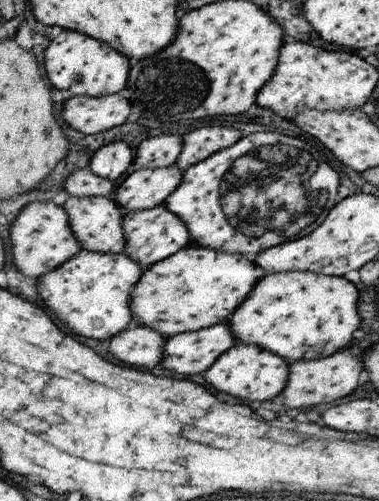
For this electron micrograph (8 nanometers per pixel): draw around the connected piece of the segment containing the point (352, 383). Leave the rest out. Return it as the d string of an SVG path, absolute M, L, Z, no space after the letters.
M349 347L336 351L335 354L324 358L317 358L309 361L298 361L291 364L291 373L289 373L289 383L285 386L282 397L283 407L315 407L315 405L327 405L337 399L343 399L351 395L359 385L359 377L363 373L363 359L360 356L355 357L351 354Z

